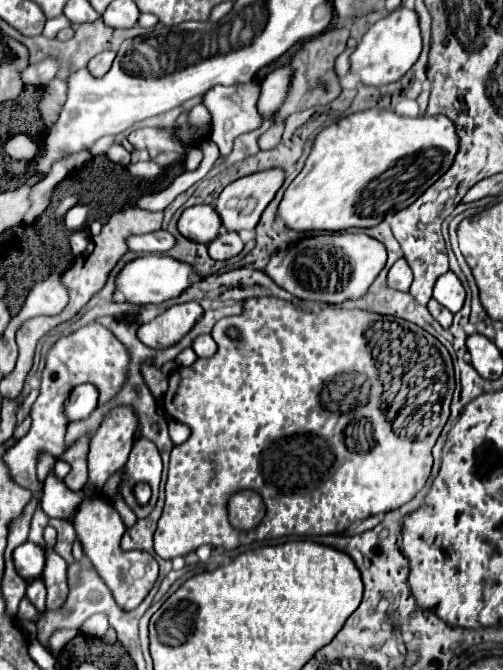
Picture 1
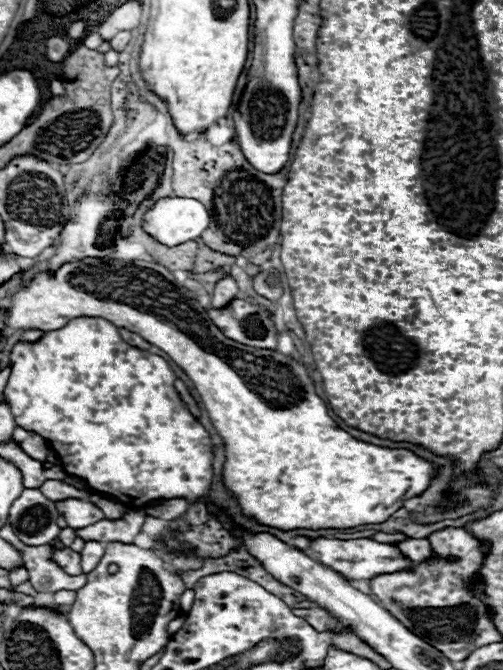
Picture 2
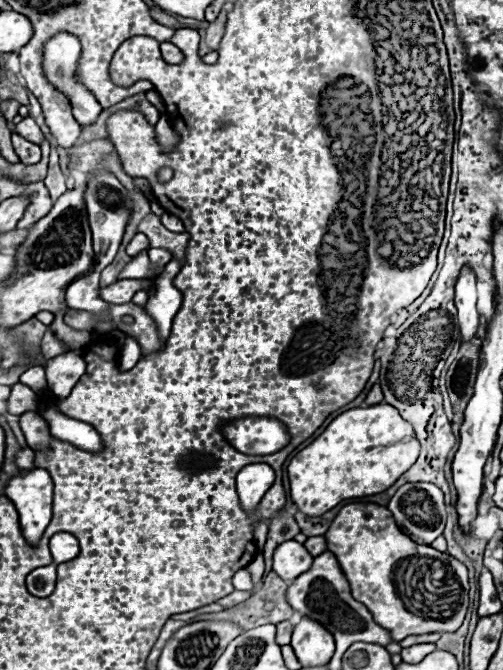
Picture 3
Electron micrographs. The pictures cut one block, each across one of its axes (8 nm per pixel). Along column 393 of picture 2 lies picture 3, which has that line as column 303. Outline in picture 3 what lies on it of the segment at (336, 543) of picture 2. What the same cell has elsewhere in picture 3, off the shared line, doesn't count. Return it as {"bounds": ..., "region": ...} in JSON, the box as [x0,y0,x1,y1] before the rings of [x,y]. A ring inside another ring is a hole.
{"bounds":[274,540,314,580],"region":[[[296,540],[282,542],[274,552],[274,572],[282,580],[294,580],[302,572],[306,572],[314,562],[314,556],[304,548],[304,544]]]}

